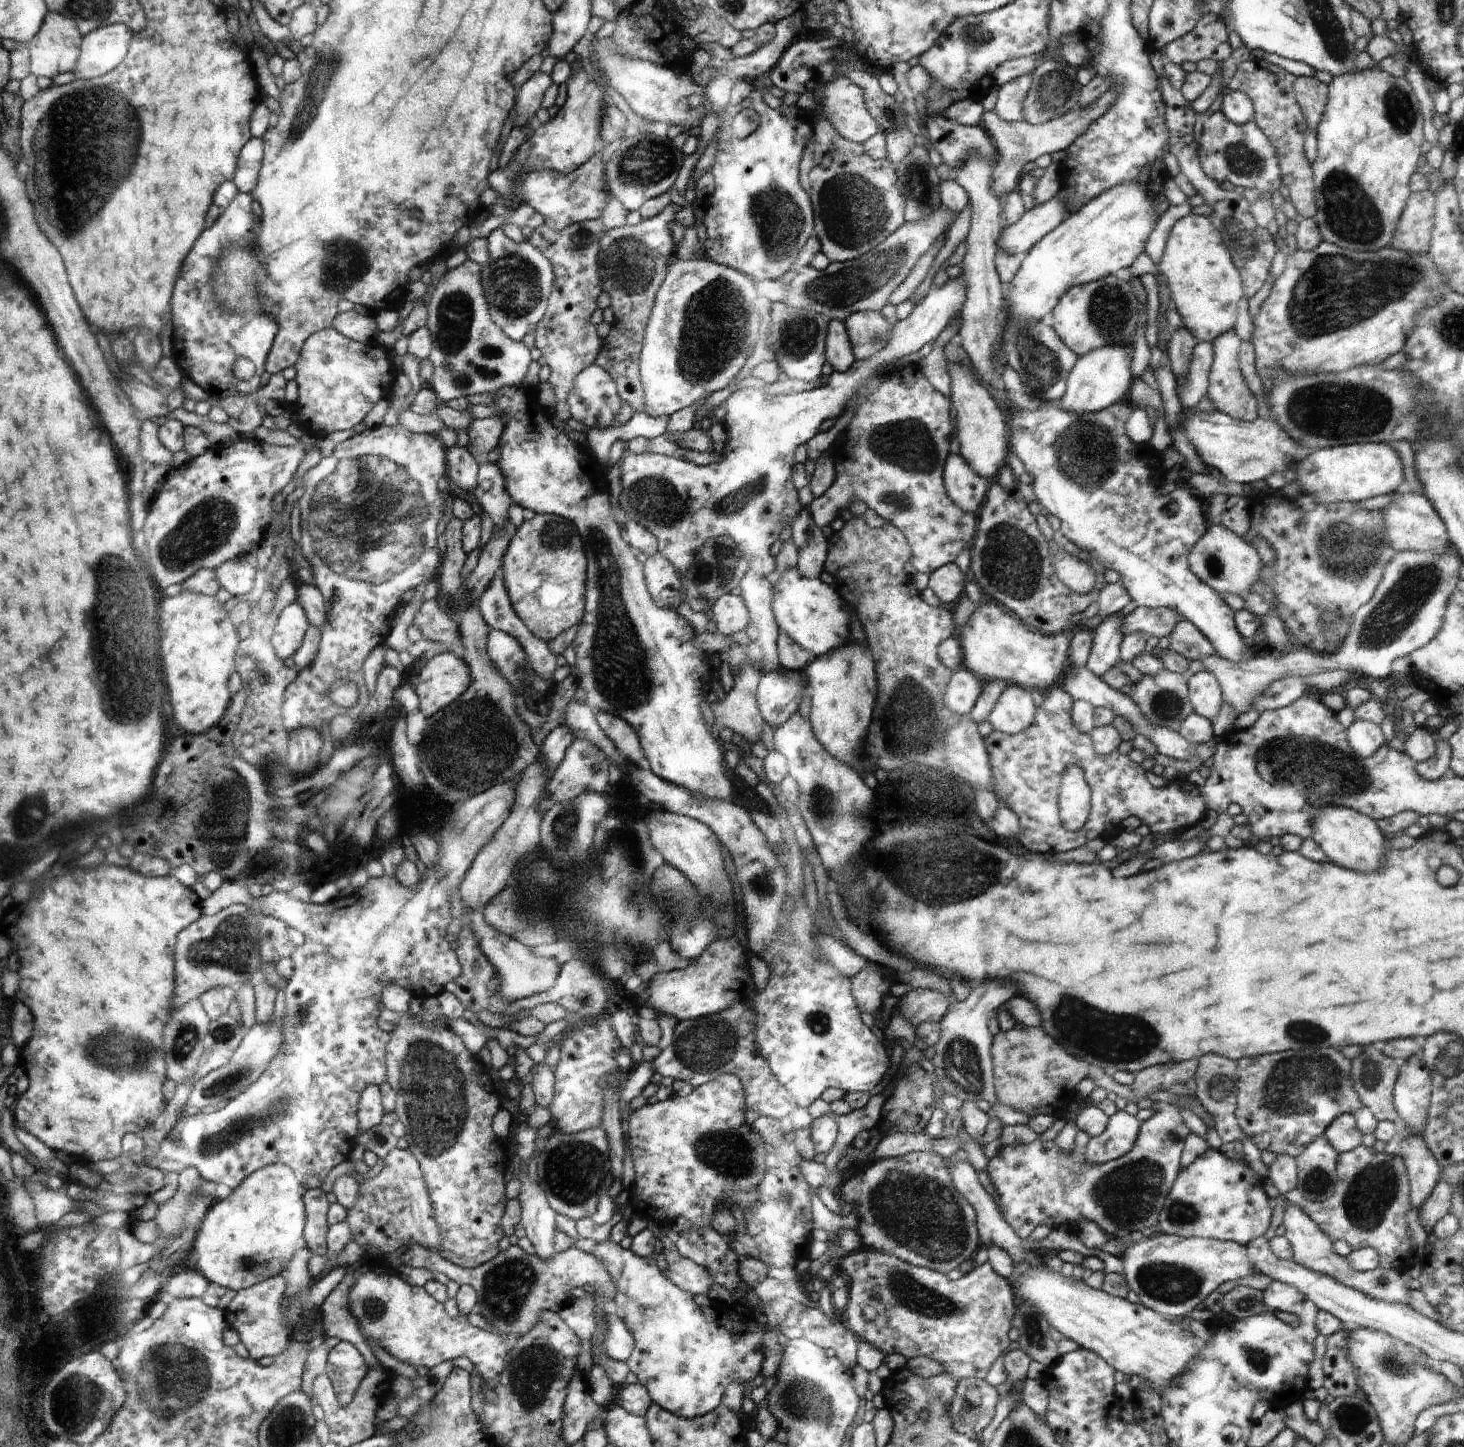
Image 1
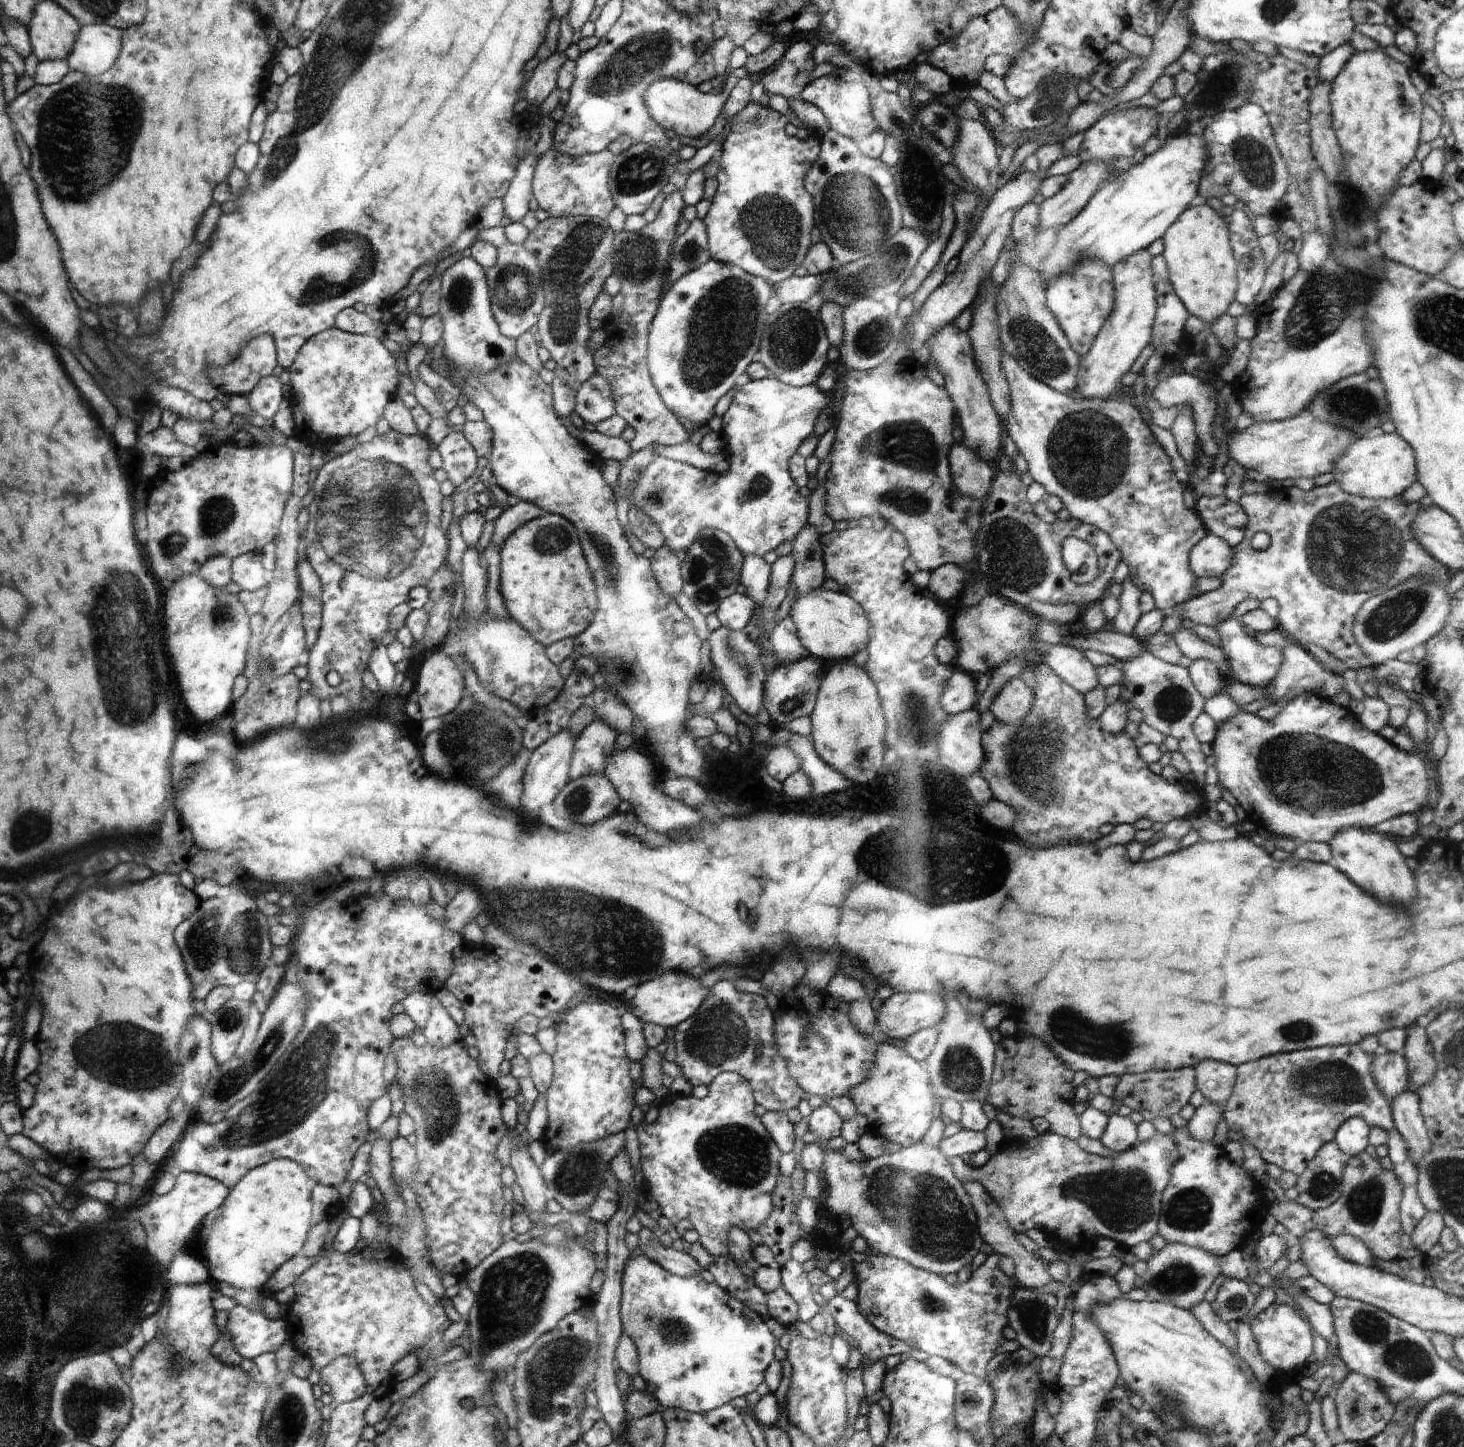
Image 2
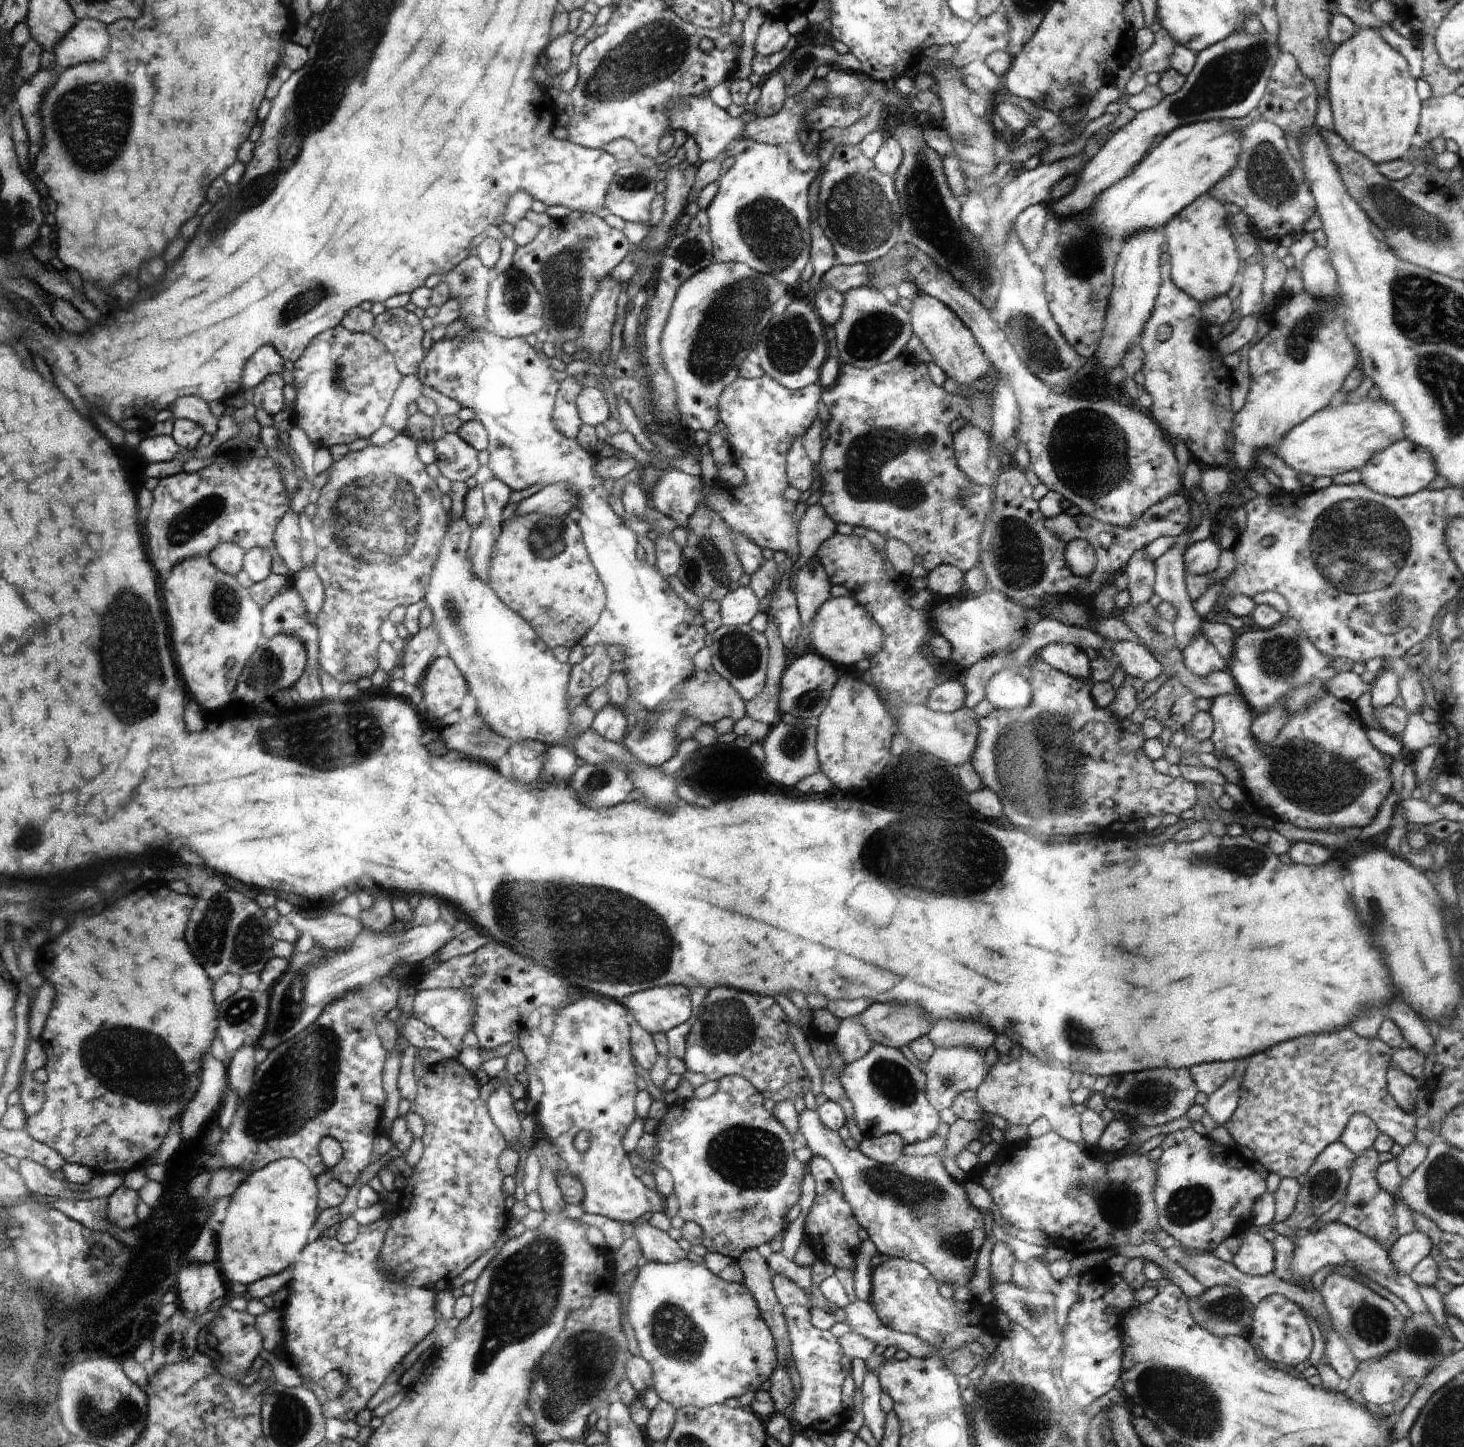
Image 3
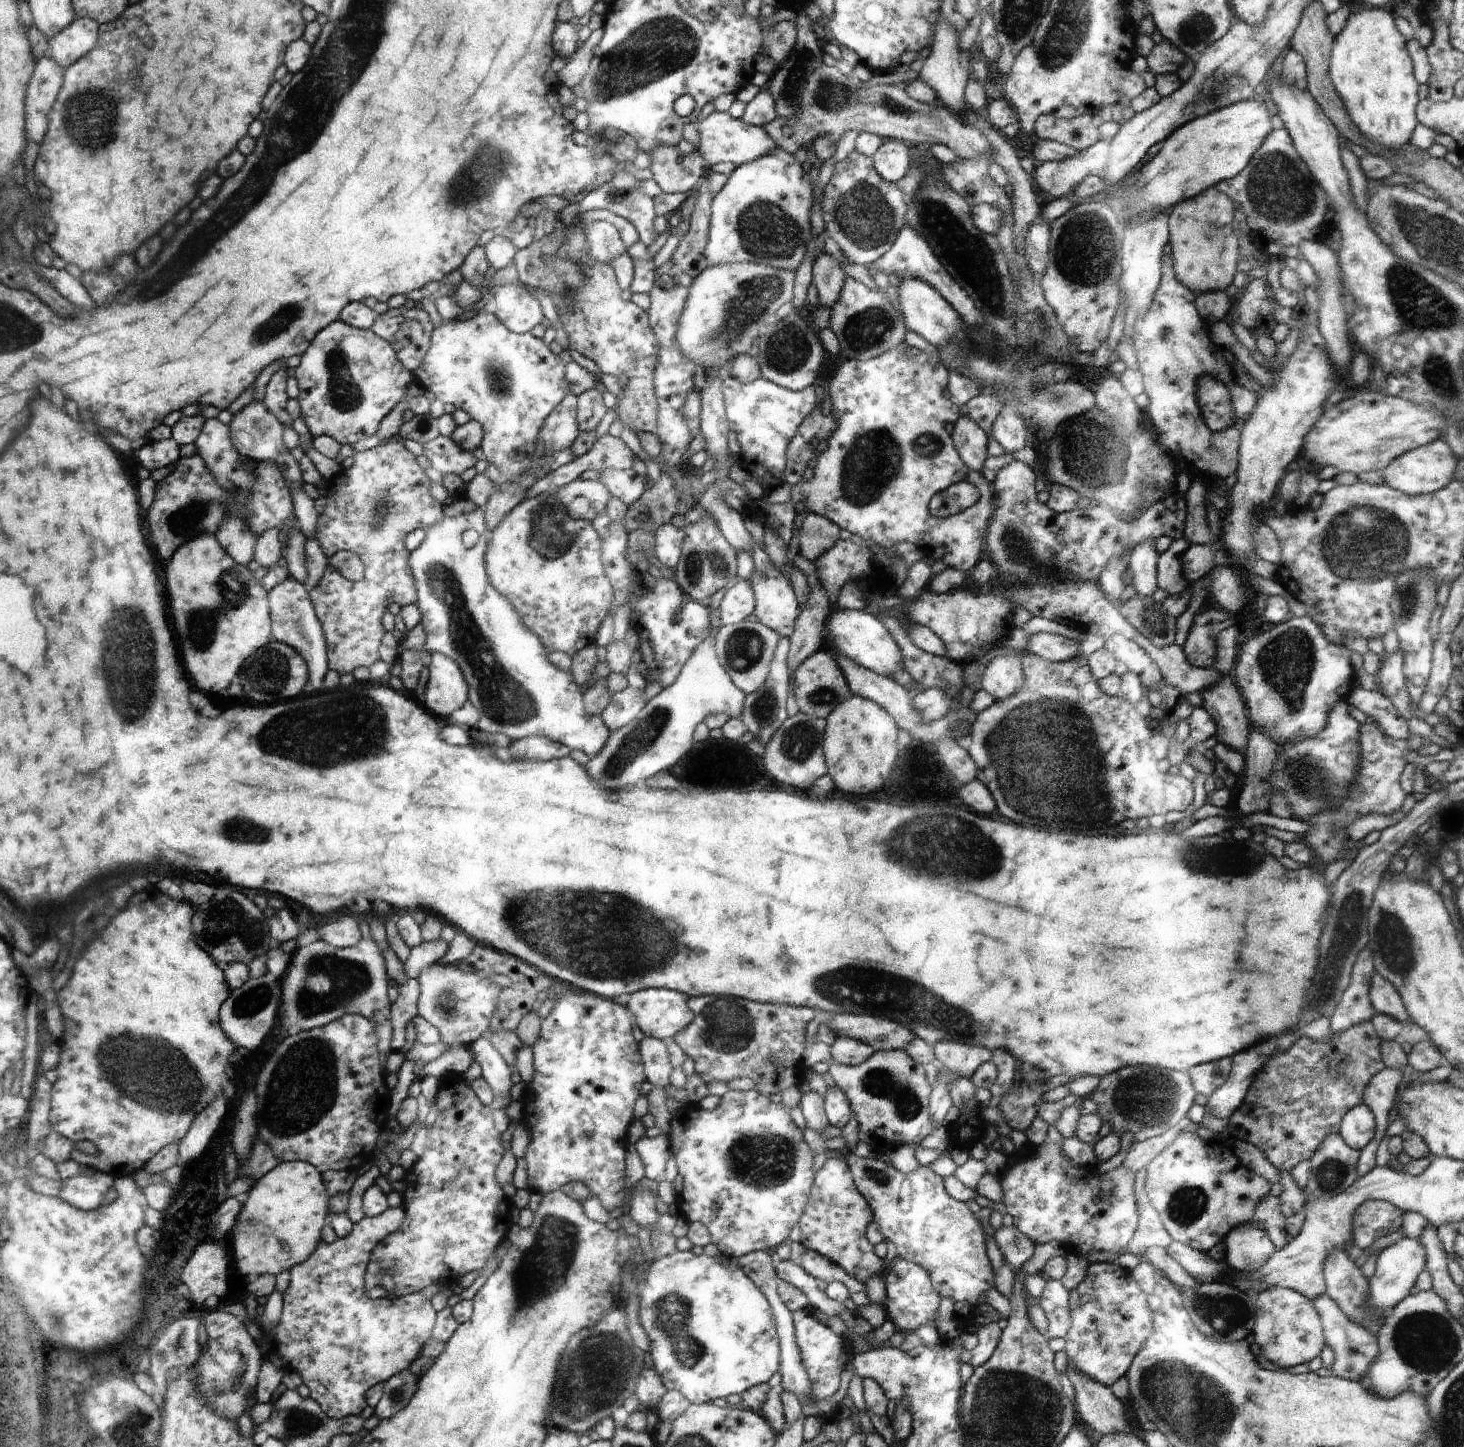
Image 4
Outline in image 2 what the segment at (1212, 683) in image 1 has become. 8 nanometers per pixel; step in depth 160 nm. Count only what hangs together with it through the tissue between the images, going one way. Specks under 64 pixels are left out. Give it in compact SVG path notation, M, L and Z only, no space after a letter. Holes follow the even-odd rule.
M1205 658L1193 660L1187 669L1191 681L1205 700L1218 694L1223 687L1224 676L1211 660Z

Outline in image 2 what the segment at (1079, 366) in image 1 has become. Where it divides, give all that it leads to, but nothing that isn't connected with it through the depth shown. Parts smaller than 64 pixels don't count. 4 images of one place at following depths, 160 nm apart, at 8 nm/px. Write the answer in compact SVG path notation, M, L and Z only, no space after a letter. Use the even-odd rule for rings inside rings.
M1148 249L1137 250L1113 267L1114 304L1086 356L1082 357L1076 389L1085 398L1107 399L1122 388L1121 378L1131 370L1143 348L1151 344L1152 325L1157 313L1156 289Z

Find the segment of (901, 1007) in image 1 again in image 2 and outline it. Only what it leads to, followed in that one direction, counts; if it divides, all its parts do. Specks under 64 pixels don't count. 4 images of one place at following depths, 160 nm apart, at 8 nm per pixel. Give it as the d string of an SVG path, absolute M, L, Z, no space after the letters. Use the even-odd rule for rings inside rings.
M896 991L883 1001L880 1008L880 1032L885 1040L902 1039L917 1030L937 1026L946 1006L932 993L924 991Z

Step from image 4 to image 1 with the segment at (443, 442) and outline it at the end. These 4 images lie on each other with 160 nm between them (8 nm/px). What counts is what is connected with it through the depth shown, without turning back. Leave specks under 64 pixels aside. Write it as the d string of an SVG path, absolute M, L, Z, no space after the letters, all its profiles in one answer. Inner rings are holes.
M454 444L447 452L448 479L464 492L472 493L477 485L479 464L466 447Z

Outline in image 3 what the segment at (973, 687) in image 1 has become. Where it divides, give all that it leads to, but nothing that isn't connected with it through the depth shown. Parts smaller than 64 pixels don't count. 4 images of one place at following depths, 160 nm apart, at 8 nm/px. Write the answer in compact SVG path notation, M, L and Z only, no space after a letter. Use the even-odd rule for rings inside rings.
M960 676L941 682L930 696L925 705L933 711L951 713L966 706L967 691L963 687Z

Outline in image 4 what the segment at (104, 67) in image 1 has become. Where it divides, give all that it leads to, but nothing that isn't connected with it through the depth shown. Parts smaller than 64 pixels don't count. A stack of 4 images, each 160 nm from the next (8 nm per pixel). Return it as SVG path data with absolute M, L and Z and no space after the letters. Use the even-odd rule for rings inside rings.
M80 16L66 25L50 40L56 60L67 68L90 53L99 38L99 25L91 18Z

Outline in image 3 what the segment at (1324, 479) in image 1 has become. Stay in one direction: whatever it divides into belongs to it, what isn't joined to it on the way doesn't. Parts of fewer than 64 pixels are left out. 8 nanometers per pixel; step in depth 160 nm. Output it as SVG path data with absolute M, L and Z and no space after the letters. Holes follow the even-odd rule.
M1408 439L1399 440L1373 454L1371 460L1358 471L1362 474L1360 483L1370 490L1391 497L1413 495L1419 490L1426 489L1437 477L1437 468L1431 452Z

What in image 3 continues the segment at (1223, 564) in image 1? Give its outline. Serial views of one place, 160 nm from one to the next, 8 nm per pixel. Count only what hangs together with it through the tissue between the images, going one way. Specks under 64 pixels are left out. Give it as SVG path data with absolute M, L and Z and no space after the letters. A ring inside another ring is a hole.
M1212 538L1188 546L1184 553L1185 572L1191 575L1205 575L1216 571L1222 548Z

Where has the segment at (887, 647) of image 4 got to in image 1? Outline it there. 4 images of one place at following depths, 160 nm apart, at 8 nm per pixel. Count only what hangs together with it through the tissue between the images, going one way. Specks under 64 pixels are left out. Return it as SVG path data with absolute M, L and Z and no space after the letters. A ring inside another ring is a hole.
M797 567L786 570L781 578L774 580L772 608L778 626L816 657L838 649L850 636L850 610L846 600L820 579L801 575Z

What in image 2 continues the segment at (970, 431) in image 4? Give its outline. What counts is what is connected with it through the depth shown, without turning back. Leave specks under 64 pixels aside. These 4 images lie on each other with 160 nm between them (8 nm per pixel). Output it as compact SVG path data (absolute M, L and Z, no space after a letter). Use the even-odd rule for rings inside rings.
M964 442L955 444L950 461L956 488L966 496L984 500L996 476L988 463Z

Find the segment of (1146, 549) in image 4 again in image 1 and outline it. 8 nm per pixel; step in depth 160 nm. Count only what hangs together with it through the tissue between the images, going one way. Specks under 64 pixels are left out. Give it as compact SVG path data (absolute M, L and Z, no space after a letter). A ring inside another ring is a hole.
M1114 613L1094 629L1092 650L1086 666L1097 675L1102 676L1121 660L1120 647L1125 637L1123 620L1124 617Z

